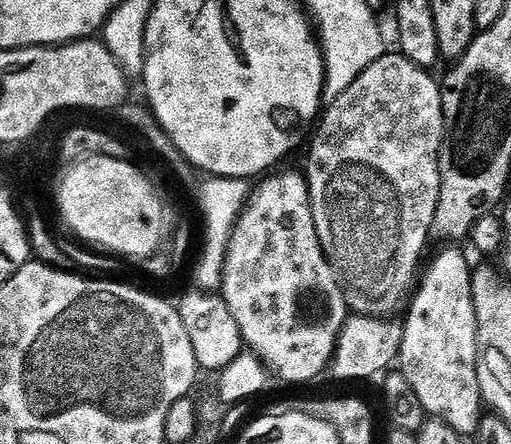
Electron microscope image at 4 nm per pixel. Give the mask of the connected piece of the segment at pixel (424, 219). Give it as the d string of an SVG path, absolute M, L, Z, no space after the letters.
M399 51L384 52L381 59L369 63L369 67L365 67L365 71L361 71L361 75L357 75L357 79L353 79L353 83L349 83L349 87L345 87L345 91L337 95L337 99L329 102L314 126L314 129L316 128L315 138L312 139L311 146L307 149L307 169L305 168L313 211L313 227L317 227L317 239L321 243L325 259L330 263L331 270L335 272L335 276L342 284L347 308L355 315L383 319L391 315L399 304L404 304L416 280L415 267L423 255L423 248L427 245L427 236L432 236L433 233L441 185L439 152L443 142L443 104L441 103L440 82L434 81L429 74L431 73L426 68L421 68L415 62L411 62Z

